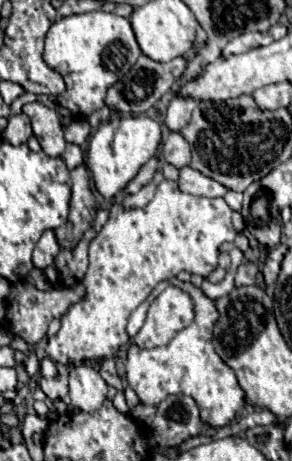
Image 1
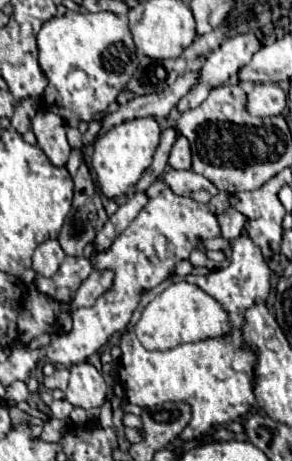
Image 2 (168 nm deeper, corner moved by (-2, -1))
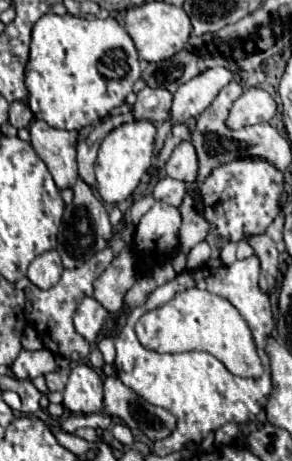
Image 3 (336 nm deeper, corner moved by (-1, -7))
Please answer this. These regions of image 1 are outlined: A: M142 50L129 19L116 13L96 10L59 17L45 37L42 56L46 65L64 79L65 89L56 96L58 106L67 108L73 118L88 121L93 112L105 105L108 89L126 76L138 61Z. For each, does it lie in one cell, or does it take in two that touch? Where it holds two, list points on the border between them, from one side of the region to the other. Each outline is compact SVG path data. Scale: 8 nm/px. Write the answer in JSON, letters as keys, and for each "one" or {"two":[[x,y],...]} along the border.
{"A":"one"}

